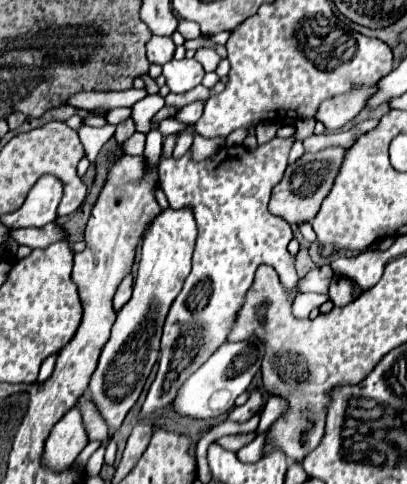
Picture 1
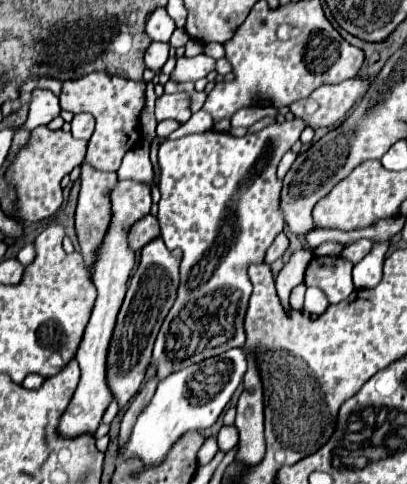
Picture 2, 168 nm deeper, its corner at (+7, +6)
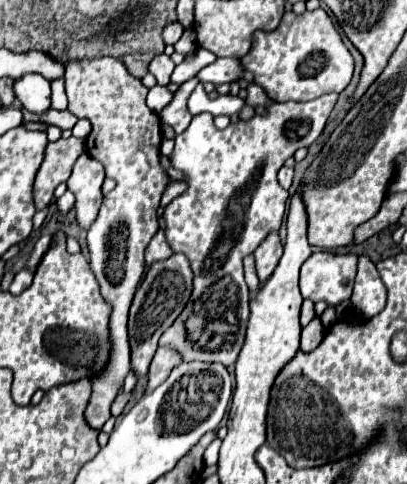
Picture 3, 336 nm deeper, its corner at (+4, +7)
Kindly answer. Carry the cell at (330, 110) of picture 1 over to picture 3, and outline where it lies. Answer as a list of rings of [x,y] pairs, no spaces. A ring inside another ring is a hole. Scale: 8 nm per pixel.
[[[251,83],[247,87],[247,103],[251,107],[267,107],[267,105],[271,105],[271,101],[265,95],[265,91],[259,89],[259,85],[255,85],[255,83]]]

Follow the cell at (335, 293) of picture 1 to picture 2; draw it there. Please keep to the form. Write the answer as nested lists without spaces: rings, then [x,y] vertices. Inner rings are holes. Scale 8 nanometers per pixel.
[[[314,256],[306,268],[306,286],[318,286],[324,290],[330,304],[346,300],[354,292],[352,262],[342,256]]]

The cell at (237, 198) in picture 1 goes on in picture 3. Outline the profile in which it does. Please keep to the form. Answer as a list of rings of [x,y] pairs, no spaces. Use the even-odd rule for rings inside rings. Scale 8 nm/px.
[[[327,93],[327,95],[323,95],[323,97],[319,97],[319,99],[313,99],[313,101],[307,101],[307,103],[297,103],[297,101],[273,103],[273,105],[269,105],[269,107],[265,109],[265,113],[255,113],[249,121],[239,119],[239,123],[231,123],[231,125],[229,125],[227,129],[223,129],[223,131],[219,131],[219,129],[213,125],[211,115],[203,113],[203,115],[193,117],[191,125],[189,125],[181,135],[175,137],[175,149],[173,149],[173,155],[171,155],[171,165],[173,165],[175,169],[181,169],[181,171],[185,173],[189,187],[187,187],[187,191],[185,191],[181,197],[177,197],[175,201],[171,201],[171,203],[165,207],[165,213],[163,213],[163,219],[165,219],[165,223],[167,223],[165,235],[167,235],[167,241],[169,241],[171,249],[173,249],[173,251],[181,251],[181,253],[191,261],[191,269],[193,269],[193,273],[195,273],[195,279],[193,279],[193,295],[191,295],[187,307],[183,309],[183,313],[179,315],[179,319],[163,333],[159,345],[169,345],[169,347],[173,347],[175,351],[179,351],[179,353],[183,355],[185,361],[223,363],[223,365],[227,365],[227,367],[231,367],[231,365],[235,363],[235,359],[237,359],[237,355],[239,355],[239,351],[241,351],[241,345],[243,345],[243,341],[245,341],[245,327],[247,327],[247,319],[249,319],[249,291],[247,291],[247,283],[245,283],[245,279],[243,279],[243,257],[249,255],[249,253],[253,253],[253,251],[257,249],[257,245],[267,237],[267,233],[277,231],[277,229],[281,227],[283,213],[285,213],[285,203],[287,203],[289,193],[279,185],[279,181],[277,181],[277,171],[281,169],[281,165],[283,165],[289,157],[293,157],[293,153],[295,153],[297,149],[309,147],[309,145],[321,135],[321,131],[323,131],[323,127],[325,127],[325,121],[327,121],[329,113],[333,111],[333,105],[337,103],[337,97],[339,97],[337,93]]]

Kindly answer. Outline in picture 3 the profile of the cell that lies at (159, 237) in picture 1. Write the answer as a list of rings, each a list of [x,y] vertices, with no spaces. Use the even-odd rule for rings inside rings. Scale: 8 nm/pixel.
[[[175,253],[165,261],[157,261],[149,267],[145,279],[141,281],[131,311],[129,311],[129,343],[131,343],[131,367],[139,377],[147,375],[149,363],[155,355],[159,337],[173,325],[179,313],[185,309],[191,297],[193,273],[187,257],[183,253]]]

